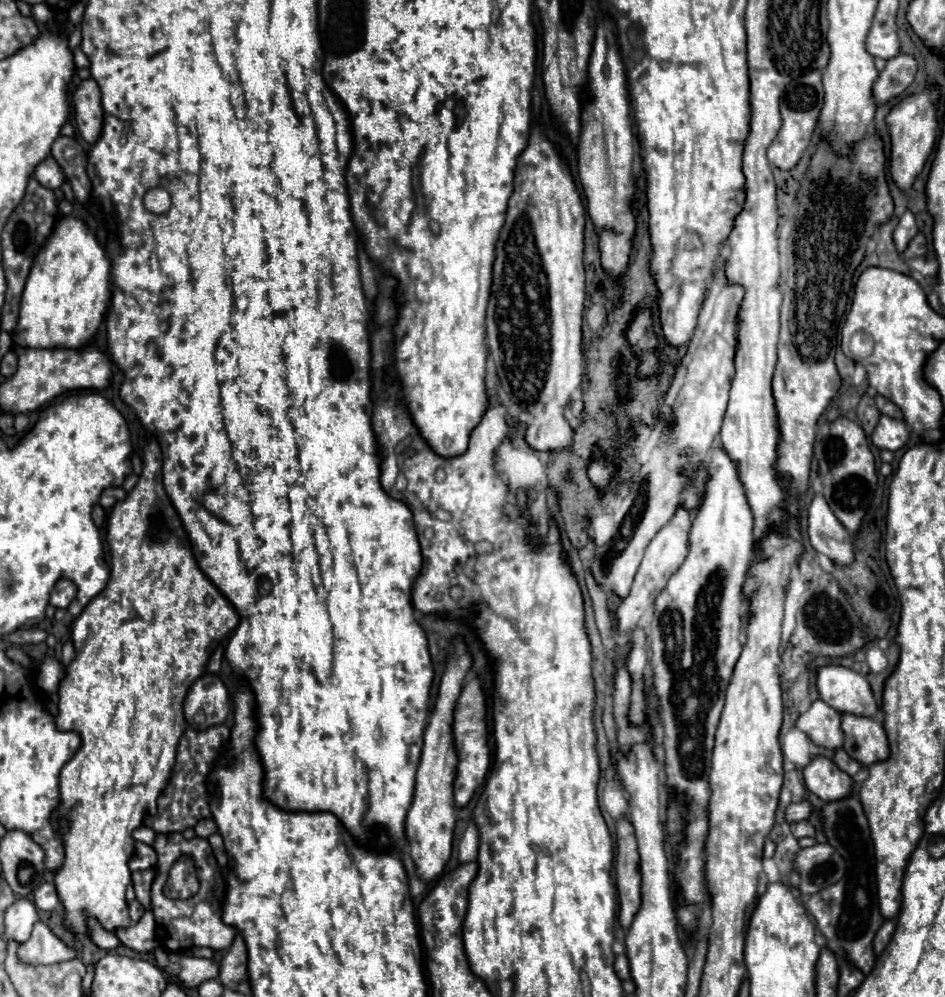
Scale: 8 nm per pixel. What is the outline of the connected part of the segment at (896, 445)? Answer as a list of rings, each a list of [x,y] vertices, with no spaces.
[[[881,415],[873,435],[871,435],[871,441],[875,447],[879,449],[889,449],[889,451],[897,451],[901,449],[909,439],[909,429],[903,421],[897,421],[897,419],[891,419],[887,415]]]

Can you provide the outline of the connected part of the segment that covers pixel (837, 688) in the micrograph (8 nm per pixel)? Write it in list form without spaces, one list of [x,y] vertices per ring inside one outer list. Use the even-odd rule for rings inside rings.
[[[827,665],[817,673],[821,699],[839,713],[875,717],[879,707],[863,675],[841,665]]]

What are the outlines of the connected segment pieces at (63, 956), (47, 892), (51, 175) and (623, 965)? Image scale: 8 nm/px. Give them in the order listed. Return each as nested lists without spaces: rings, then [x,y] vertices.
[[[43,921],[35,923],[31,939],[19,945],[17,955],[23,963],[31,963],[31,965],[61,963],[77,957],[75,949],[65,945]]]
[[[43,883],[35,891],[35,905],[43,911],[53,911],[59,905],[59,897],[57,897],[57,891],[55,891],[53,883]]]
[[[51,155],[37,165],[33,177],[35,177],[43,187],[47,187],[47,189],[57,189],[57,187],[61,187],[61,183],[65,181],[63,169],[59,167],[59,163],[57,163]]]
[[[617,955],[617,959],[615,959],[615,971],[617,971],[621,981],[627,981],[631,977],[629,975],[629,961],[627,961],[625,955]]]

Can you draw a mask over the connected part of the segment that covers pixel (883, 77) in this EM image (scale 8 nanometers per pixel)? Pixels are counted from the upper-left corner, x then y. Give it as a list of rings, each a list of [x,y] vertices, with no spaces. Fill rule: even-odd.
[[[899,53],[897,57],[887,61],[887,67],[879,73],[875,81],[873,95],[877,103],[885,103],[895,95],[901,95],[913,81],[917,73],[917,59],[909,53]]]

